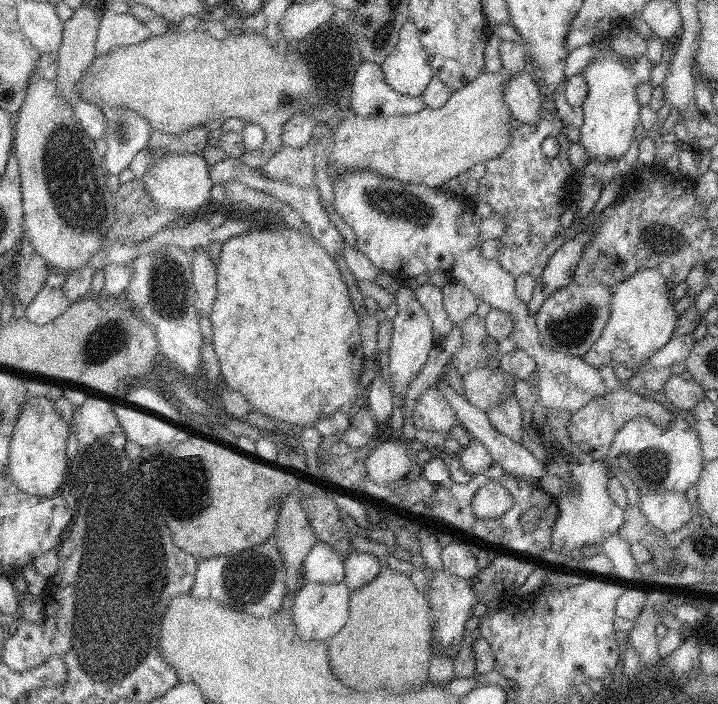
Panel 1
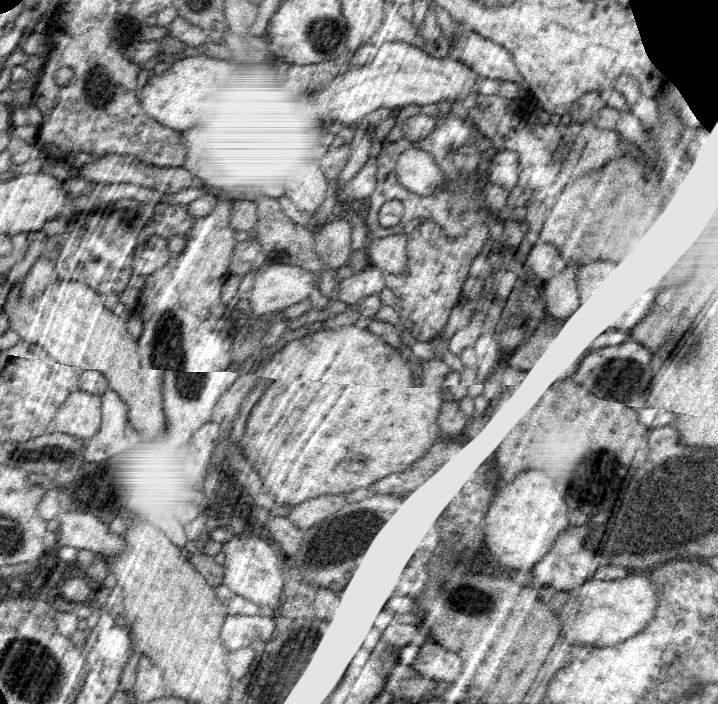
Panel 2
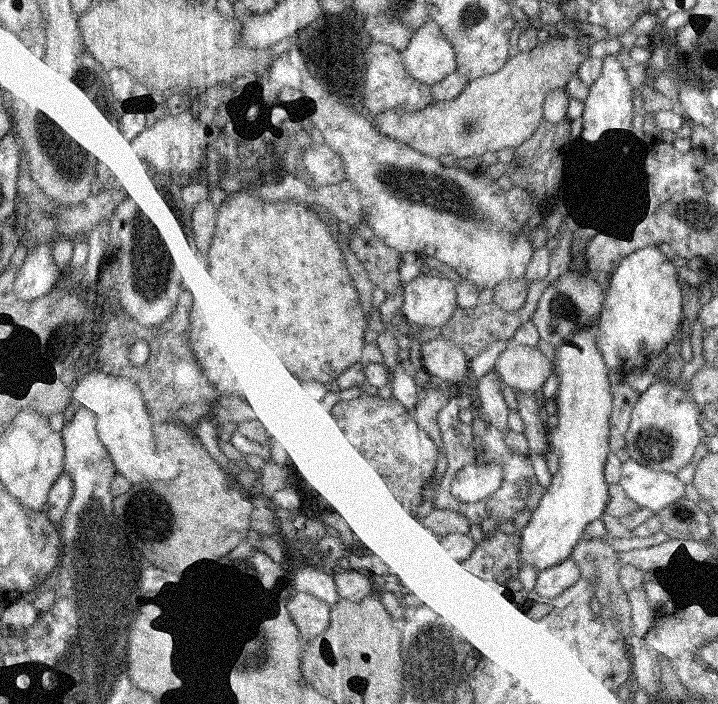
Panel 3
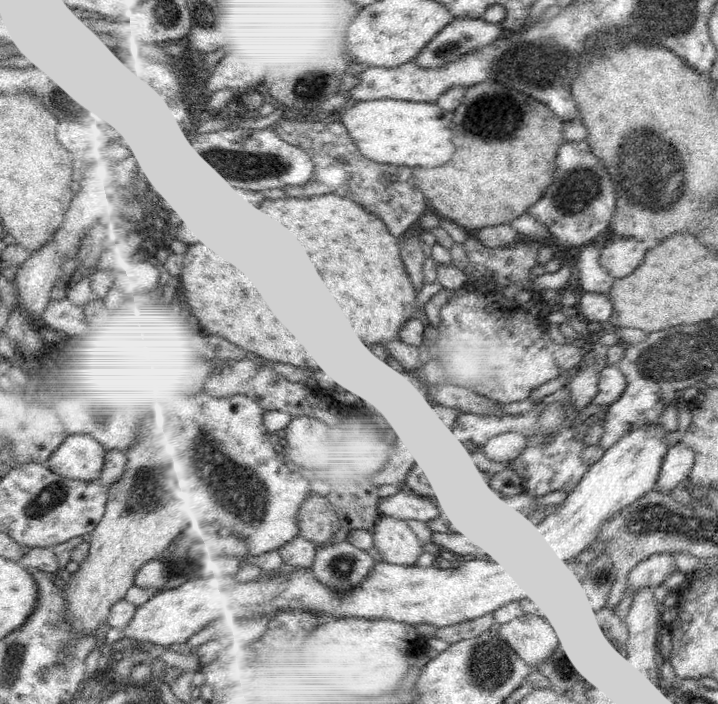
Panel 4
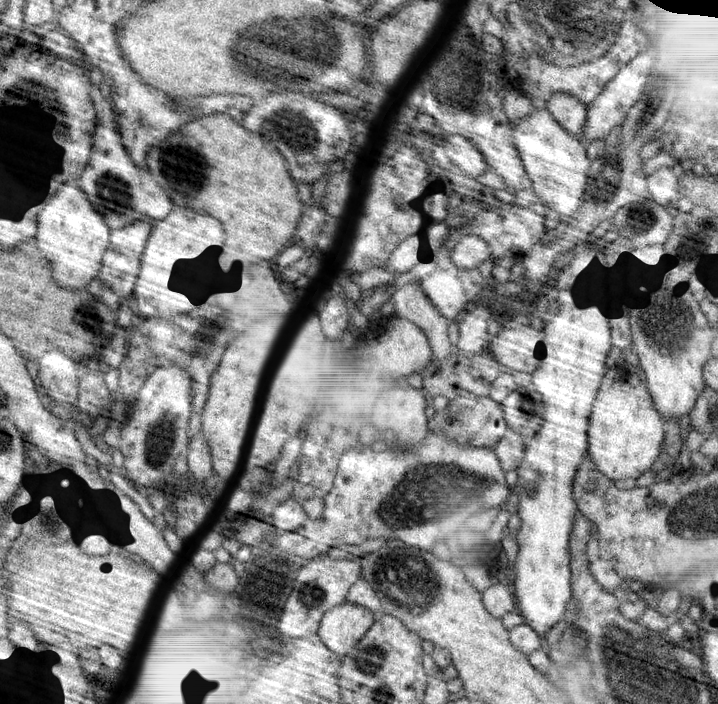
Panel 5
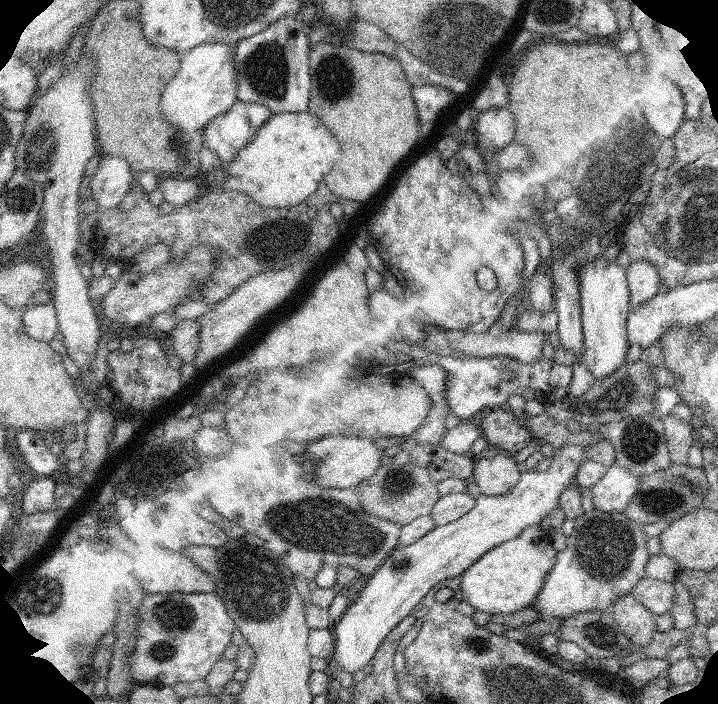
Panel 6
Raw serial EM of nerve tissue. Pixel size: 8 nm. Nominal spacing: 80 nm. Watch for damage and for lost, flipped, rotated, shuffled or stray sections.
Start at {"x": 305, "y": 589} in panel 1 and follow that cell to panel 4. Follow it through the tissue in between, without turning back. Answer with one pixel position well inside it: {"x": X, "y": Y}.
{"x": 620, "y": 258}

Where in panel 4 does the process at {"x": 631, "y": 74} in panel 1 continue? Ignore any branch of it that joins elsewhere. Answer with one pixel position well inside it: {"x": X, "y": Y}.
{"x": 403, "y": 594}

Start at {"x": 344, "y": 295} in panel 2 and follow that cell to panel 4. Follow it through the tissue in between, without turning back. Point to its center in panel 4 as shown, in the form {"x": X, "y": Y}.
{"x": 467, "y": 400}

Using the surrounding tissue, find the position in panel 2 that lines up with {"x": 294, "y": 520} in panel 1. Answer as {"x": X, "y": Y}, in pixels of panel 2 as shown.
{"x": 537, "y": 345}

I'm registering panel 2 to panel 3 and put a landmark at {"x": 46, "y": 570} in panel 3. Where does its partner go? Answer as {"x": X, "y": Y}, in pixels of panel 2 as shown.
{"x": 702, "y": 564}

